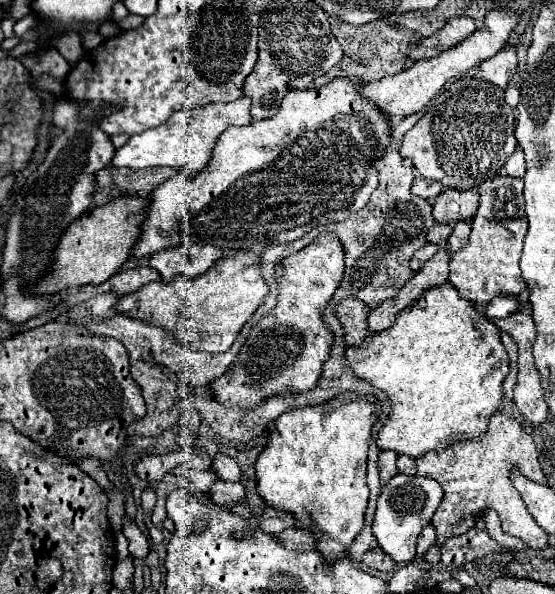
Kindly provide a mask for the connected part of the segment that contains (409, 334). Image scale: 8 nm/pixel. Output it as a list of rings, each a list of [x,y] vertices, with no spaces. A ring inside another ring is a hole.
[[[441,284],[439,288],[429,288],[427,292],[423,292],[423,296],[419,296],[419,300],[415,300],[415,304],[407,306],[403,312],[397,314],[395,318],[395,324],[393,328],[389,330],[383,330],[379,334],[371,334],[367,336],[359,346],[349,346],[347,352],[345,352],[345,360],[349,364],[349,368],[353,370],[355,378],[361,378],[365,382],[369,382],[371,386],[383,390],[391,402],[391,412],[377,436],[377,448],[379,450],[391,450],[395,454],[407,454],[411,458],[421,458],[423,454],[427,452],[441,452],[447,448],[449,442],[455,442],[455,440],[469,440],[469,438],[475,438],[479,434],[483,434],[487,430],[487,424],[489,424],[489,416],[495,414],[501,406],[501,396],[503,396],[503,378],[509,374],[509,356],[501,344],[501,338],[499,338],[499,330],[495,328],[495,324],[491,324],[469,300],[463,300],[459,296],[459,292],[455,292],[455,288],[451,288],[451,284]]]

